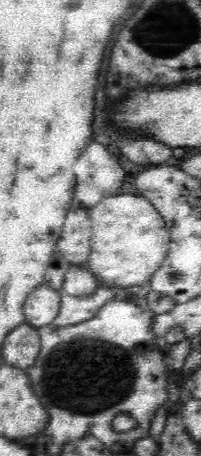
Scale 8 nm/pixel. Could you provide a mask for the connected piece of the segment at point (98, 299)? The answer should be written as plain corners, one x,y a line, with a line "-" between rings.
99,285
93,294
87,296
72,296
62,294
61,305
57,317
50,323
54,327
73,325
91,319
98,309
114,299
113,289

